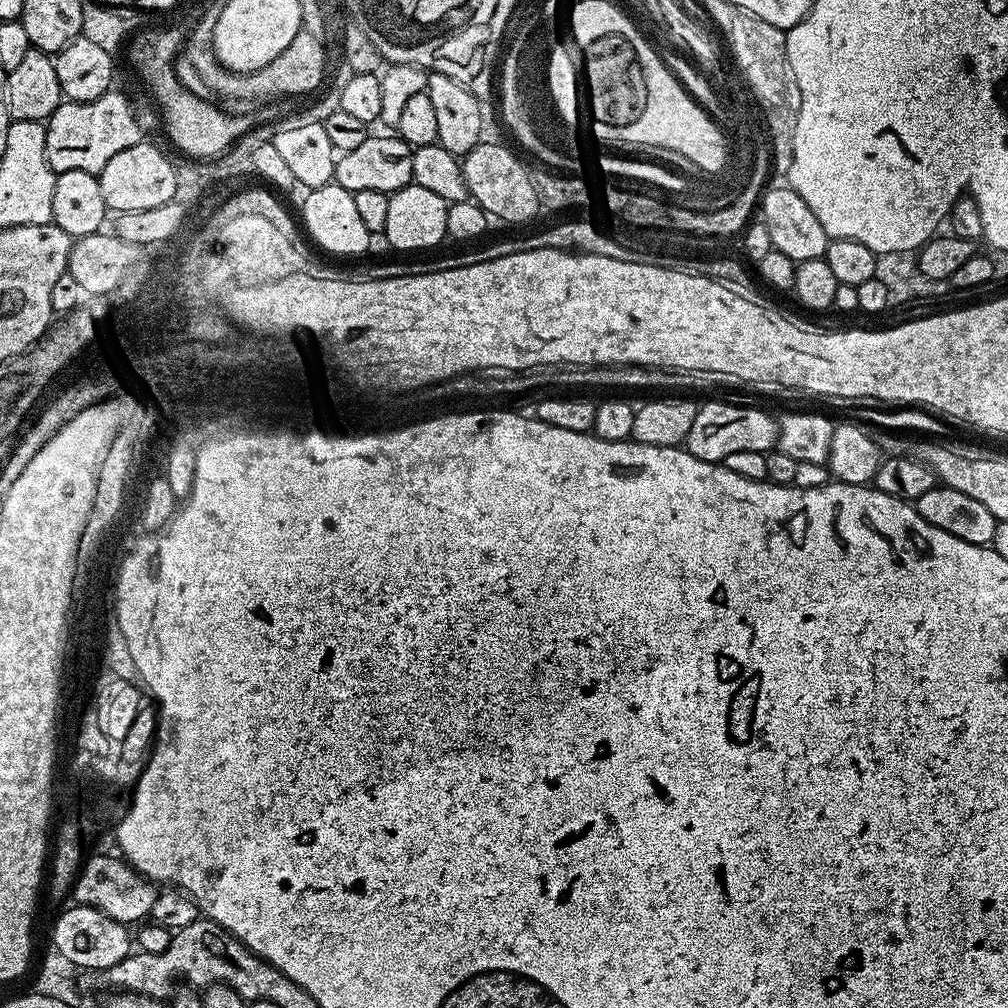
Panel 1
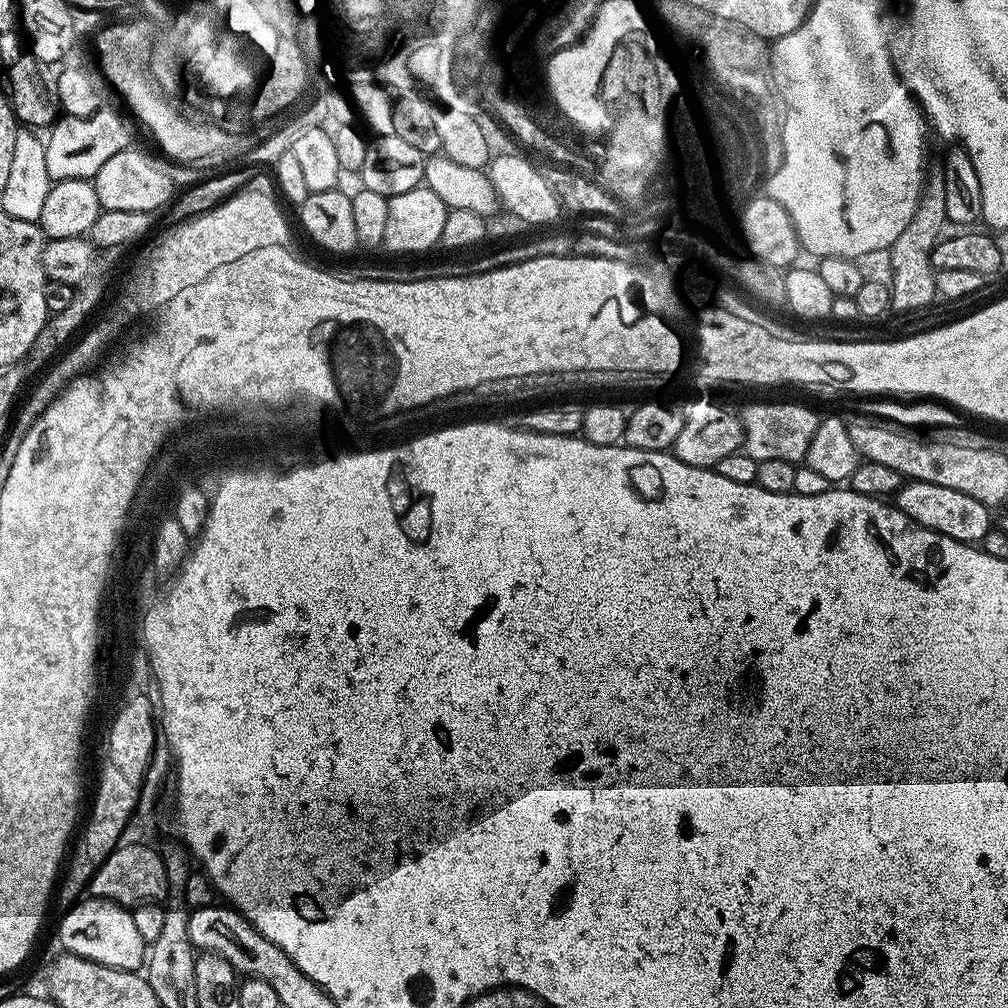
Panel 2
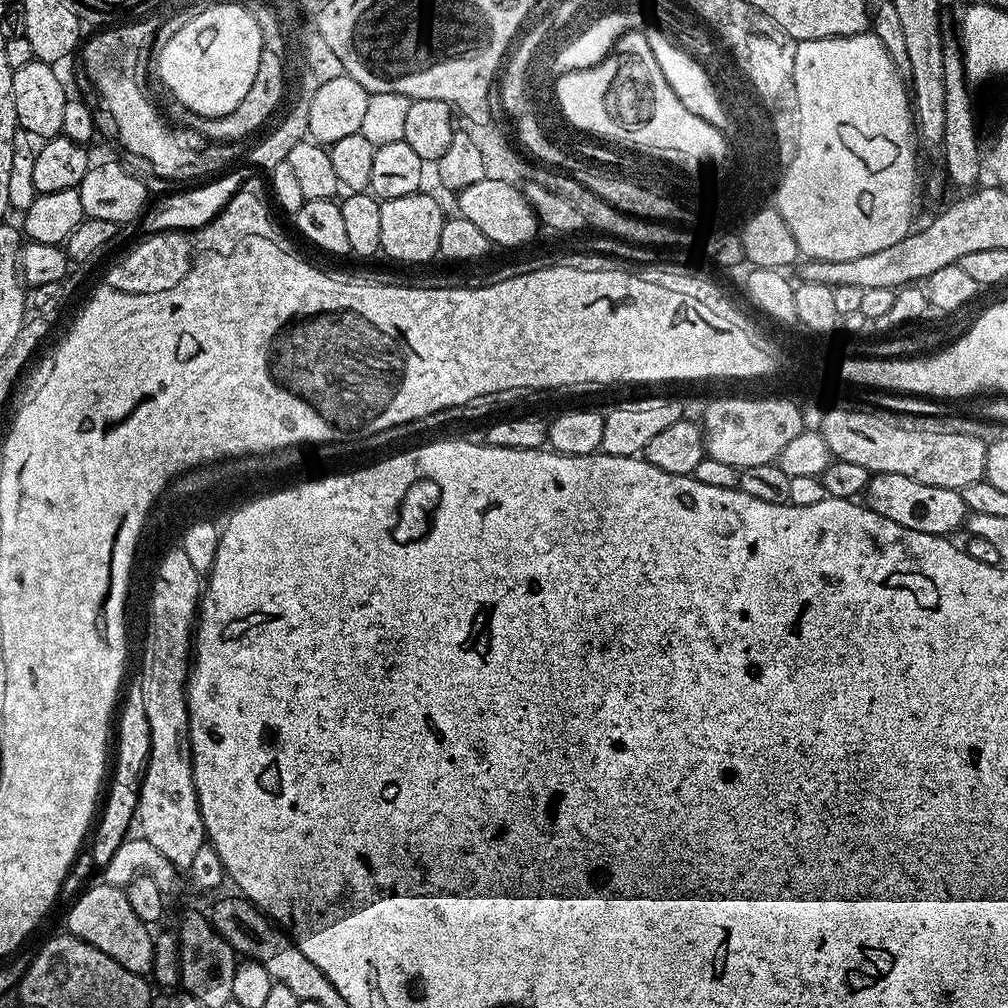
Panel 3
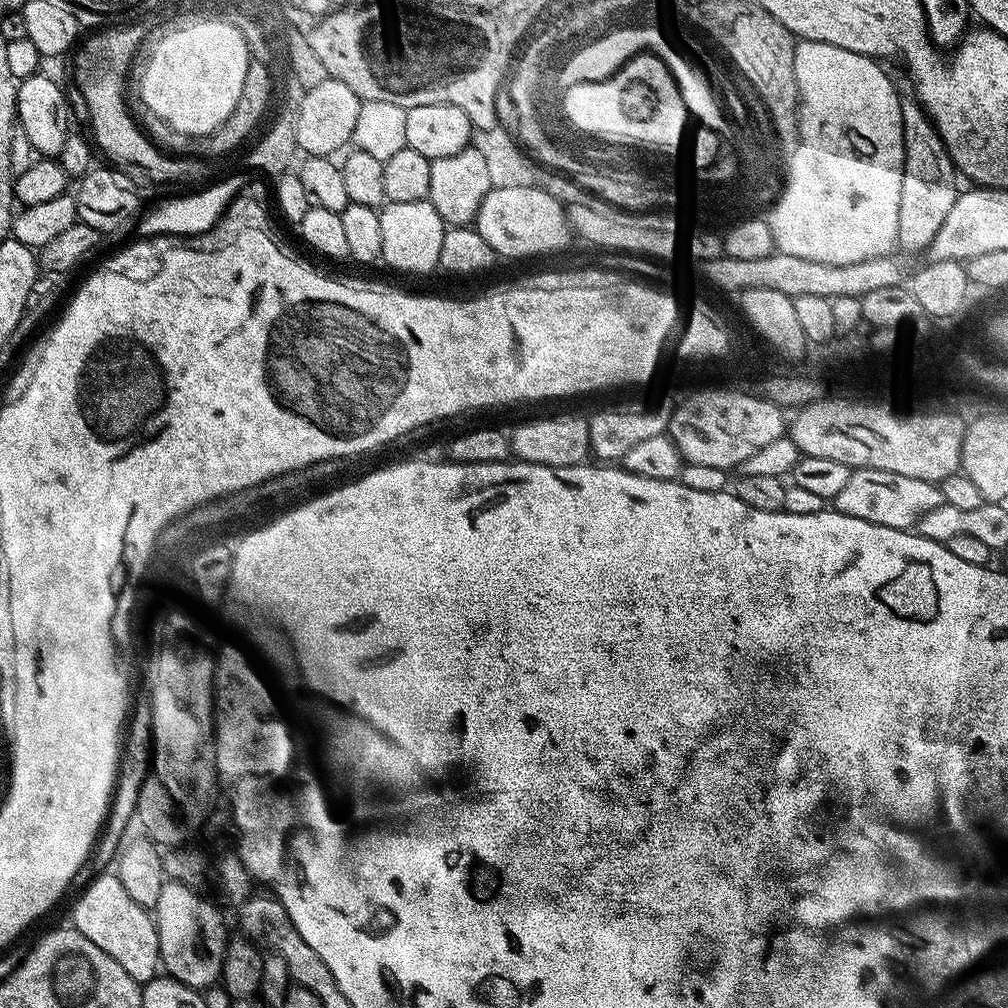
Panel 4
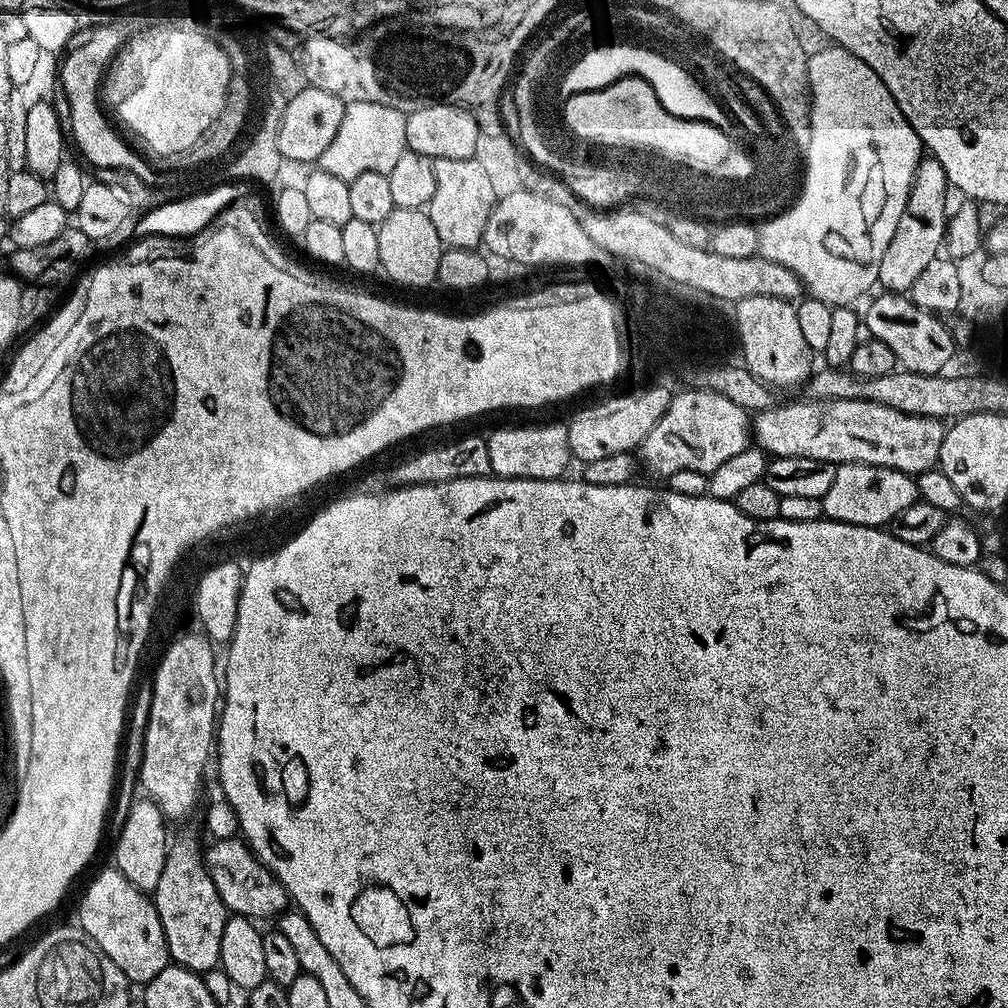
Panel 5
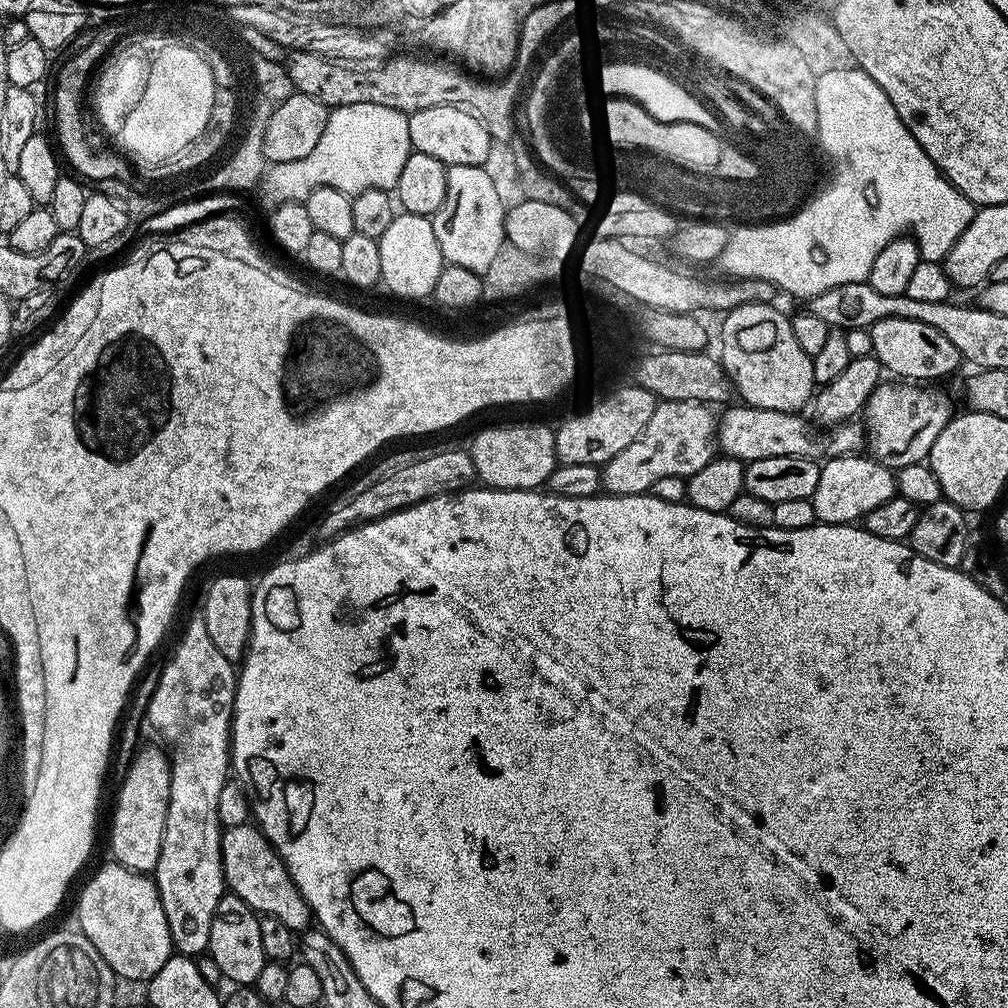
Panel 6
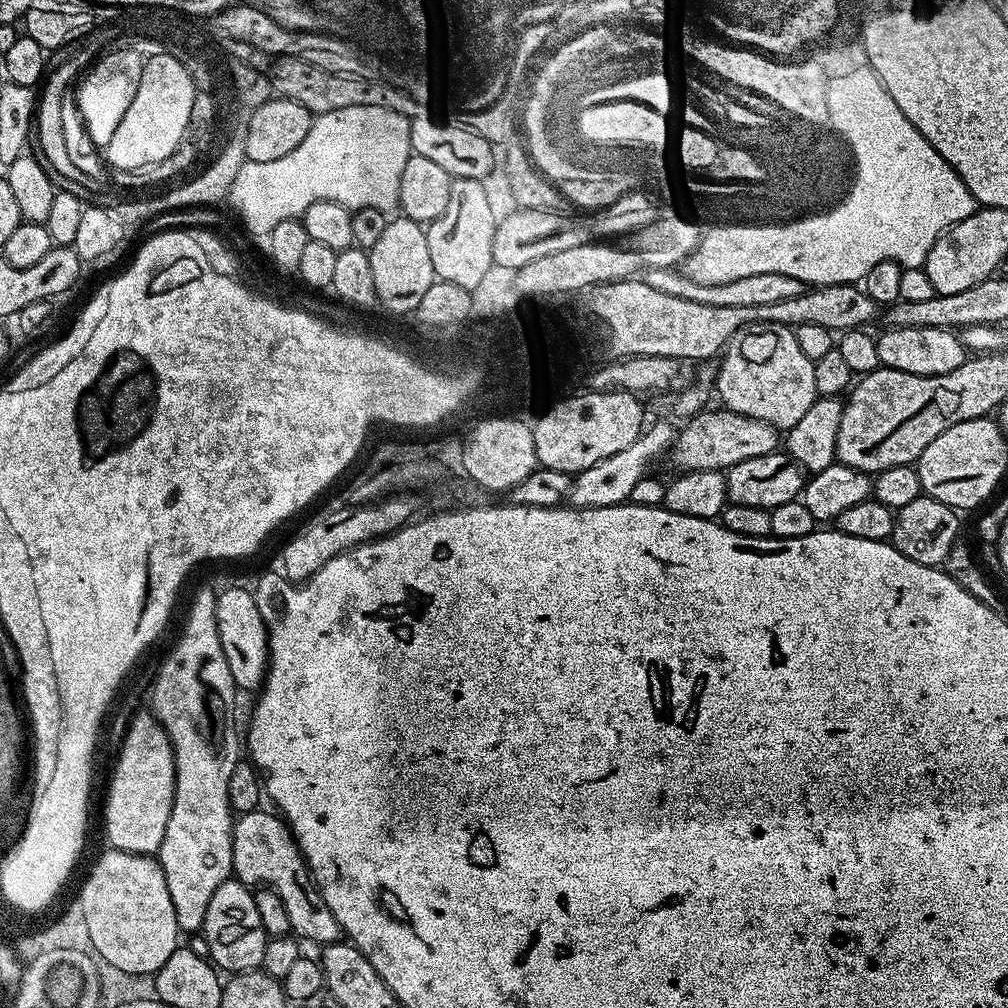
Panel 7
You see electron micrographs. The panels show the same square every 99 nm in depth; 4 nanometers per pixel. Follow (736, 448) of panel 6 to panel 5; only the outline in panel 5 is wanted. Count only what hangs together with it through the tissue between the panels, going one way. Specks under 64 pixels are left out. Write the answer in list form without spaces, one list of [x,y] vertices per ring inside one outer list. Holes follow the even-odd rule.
[[[800,398],[797,404],[777,403],[775,407],[762,409],[750,420],[750,436],[755,447],[763,448],[769,457],[814,458],[831,464],[873,464],[886,466],[899,472],[919,474],[937,467],[944,441],[946,424],[943,419],[916,416],[899,412],[888,405],[872,400],[812,400]]]

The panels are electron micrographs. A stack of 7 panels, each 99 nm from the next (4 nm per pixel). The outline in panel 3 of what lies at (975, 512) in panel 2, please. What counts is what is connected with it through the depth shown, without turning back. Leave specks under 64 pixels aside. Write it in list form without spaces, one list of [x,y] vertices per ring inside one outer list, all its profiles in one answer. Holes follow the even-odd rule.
[[[877,472],[869,475],[862,496],[866,507],[882,518],[898,522],[898,526],[918,530],[922,534],[951,537],[951,532],[956,532],[959,528],[961,531],[965,527],[966,517],[969,515],[959,490],[946,486],[926,486],[926,482],[914,482],[914,478],[906,478],[906,474]]]

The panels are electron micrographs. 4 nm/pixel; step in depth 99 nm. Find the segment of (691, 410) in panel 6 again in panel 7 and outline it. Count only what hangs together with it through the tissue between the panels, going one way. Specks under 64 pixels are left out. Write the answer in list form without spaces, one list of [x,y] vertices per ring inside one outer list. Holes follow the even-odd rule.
[[[649,423],[645,431],[626,450],[618,450],[618,454],[610,454],[610,458],[602,458],[602,462],[594,462],[586,470],[572,476],[570,494],[567,503],[574,508],[605,508],[615,504],[623,504],[630,498],[630,490],[638,486],[643,476],[649,475],[652,463],[659,456],[669,455],[672,443],[676,440],[677,429],[668,424]]]

